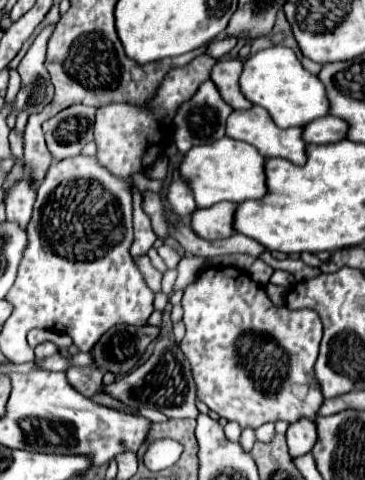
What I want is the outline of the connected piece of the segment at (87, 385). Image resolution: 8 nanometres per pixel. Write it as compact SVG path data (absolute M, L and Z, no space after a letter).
M70 365L66 371L66 379L70 381L70 385L82 393L84 397L90 397L92 393L102 389L102 373L98 367L76 367Z

